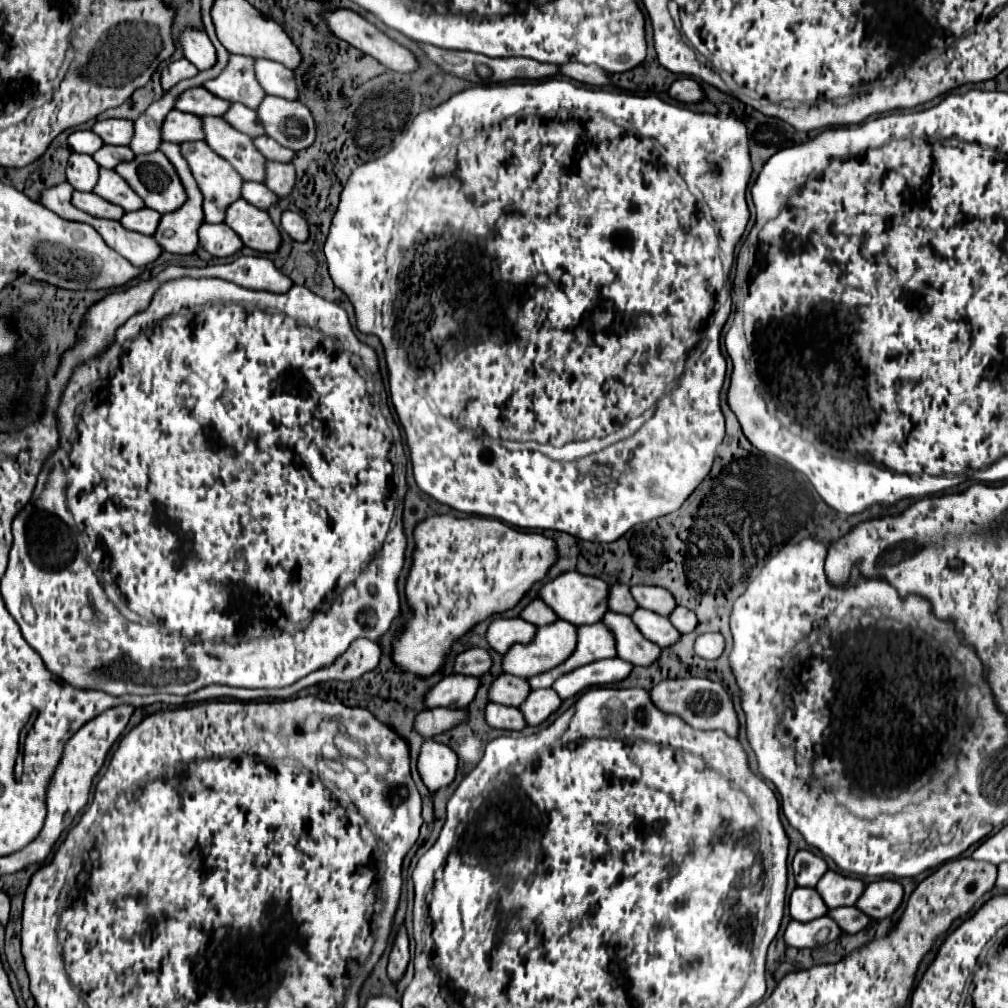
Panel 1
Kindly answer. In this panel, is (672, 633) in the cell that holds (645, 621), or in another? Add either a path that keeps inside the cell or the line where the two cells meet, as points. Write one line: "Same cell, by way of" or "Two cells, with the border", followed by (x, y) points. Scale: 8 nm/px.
Same cell, by way of (669, 638)

